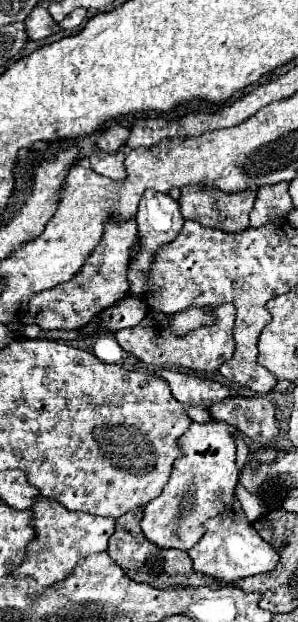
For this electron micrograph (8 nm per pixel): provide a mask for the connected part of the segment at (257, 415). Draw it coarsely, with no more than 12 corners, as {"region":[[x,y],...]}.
{"region":[[234,396],[212,404],[228,422],[260,446],[278,436],[268,398]]}

